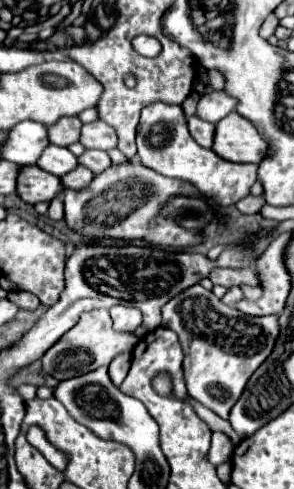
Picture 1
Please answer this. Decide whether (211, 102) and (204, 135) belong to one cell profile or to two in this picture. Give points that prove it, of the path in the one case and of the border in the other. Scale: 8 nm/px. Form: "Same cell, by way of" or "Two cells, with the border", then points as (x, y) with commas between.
Two cells, with the border (197, 115), (200, 116), (200, 119), (215, 124)

